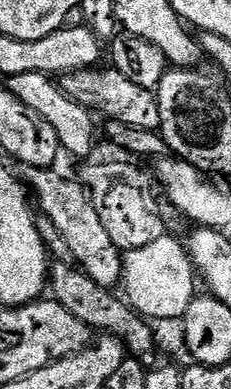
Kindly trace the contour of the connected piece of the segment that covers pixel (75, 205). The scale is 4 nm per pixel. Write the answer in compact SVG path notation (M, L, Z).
M47 168L44 170L31 169L29 171L31 186L29 186L29 189L32 191L32 194L32 189L34 189L34 194L36 197L38 197L37 209L41 211L41 213L46 214L48 216L48 220L52 220L52 224L56 224L56 228L59 232L64 232L64 241L67 242L67 244L72 248L72 252L76 256L76 263L84 273L86 273L88 276L92 276L92 280L96 280L96 284L100 284L101 286L109 286L111 288L117 287L122 281L122 268L124 265L123 252L118 250L116 244L114 244L111 237L108 236L107 229L104 228L103 221L100 220L99 213L96 212L96 208L93 207L93 202L90 199L90 196L87 194L87 188L78 181L77 177L70 176L70 178L65 178L64 175L57 174L56 171L57 169L54 168Z

